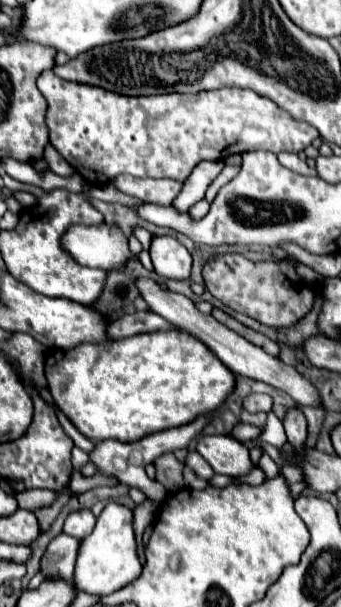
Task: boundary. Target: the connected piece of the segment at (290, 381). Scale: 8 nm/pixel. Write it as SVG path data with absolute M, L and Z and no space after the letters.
M138 279L138 289L144 297L144 301L150 305L150 309L158 315L162 315L166 321L178 325L180 329L184 329L186 333L194 335L196 339L200 339L206 347L210 347L210 351L232 371L232 373L240 373L252 379L260 379L264 383L270 383L282 391L286 391L298 405L320 405L320 397L318 391L312 387L312 383L308 383L308 379L304 379L300 373L296 373L294 367L288 367L286 363L282 363L280 359L268 355L266 351L262 351L260 347L248 343L244 337L240 337L236 331L224 327L220 321L216 321L212 315L204 315L202 311L198 311L198 307L194 305L192 299L188 299L186 295L180 293L172 293L172 291L164 291L158 287L158 283L154 283L152 279Z

